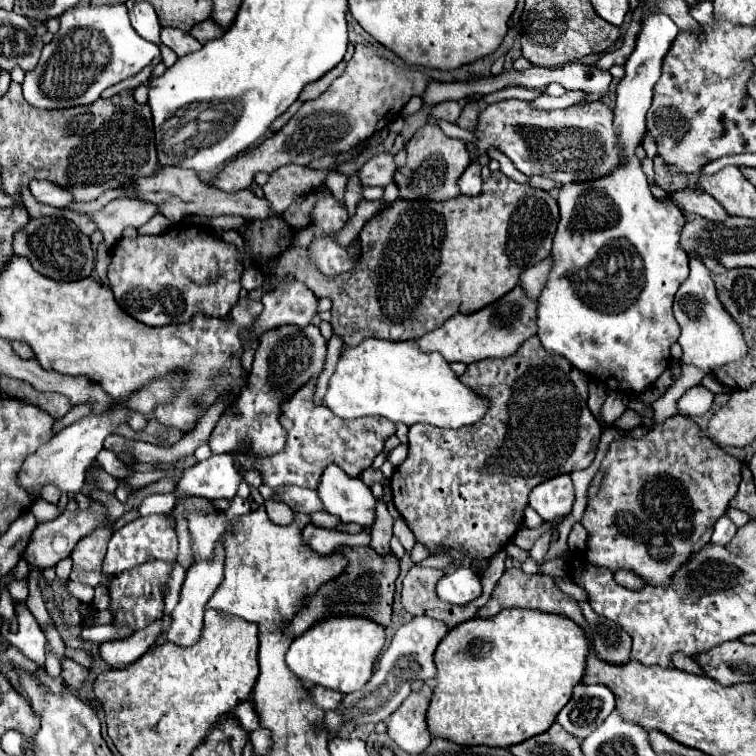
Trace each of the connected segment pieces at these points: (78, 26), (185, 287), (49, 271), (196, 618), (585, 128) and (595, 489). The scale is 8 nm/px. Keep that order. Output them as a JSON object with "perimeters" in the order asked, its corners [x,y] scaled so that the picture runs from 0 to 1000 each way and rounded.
{"perimeters":[[[[103,5],[95,13],[87,13],[79,21],[82,32],[79,40],[71,45],[69,56],[58,61],[50,90],[34,98],[29,108],[32,130],[37,138],[58,146],[71,146],[71,143],[93,143],[93,140],[106,140],[106,138],[122,138],[132,124],[148,114],[156,111],[172,101],[180,101],[190,87],[196,87],[204,77],[212,74],[212,61],[204,56],[193,56],[183,42],[175,37],[167,8],[153,5],[153,8],[119,8],[119,5]]],[[[230,299],[225,307],[212,312],[161,315],[148,335],[142,366],[159,407],[196,431],[220,431],[249,426],[259,413],[272,413],[275,418],[299,418],[315,399],[320,357],[323,354],[315,347],[312,328],[307,323],[291,320],[262,299]]],[[[82,288],[40,291],[26,307],[19,310],[19,336],[37,341],[48,360],[79,373],[116,368],[124,357],[124,333],[119,315],[111,312],[98,294]]],[[[288,722],[283,741],[280,743],[262,743],[259,749],[254,749],[246,759],[243,775],[241,775],[241,786],[238,786],[238,796],[233,799],[230,810],[228,810],[228,823],[225,831],[220,833],[220,844],[228,852],[235,854],[254,854],[262,849],[265,839],[267,839],[267,820],[270,820],[270,799],[275,796],[275,791],[280,788],[280,783],[286,783],[286,778],[291,775],[294,767],[294,751],[296,751],[296,728]]],[[[675,130],[646,138],[627,167],[632,204],[651,196],[669,204],[680,222],[696,233],[722,233],[741,243],[778,241],[804,233],[825,214],[825,204],[810,167],[810,146],[796,135],[762,138],[746,146],[712,146],[701,135]]],[[[902,548],[881,553],[849,579],[812,582],[778,646],[778,667],[770,685],[780,706],[775,741],[810,757],[828,751],[857,772],[884,772],[897,751],[931,720],[939,717],[944,690],[963,675],[963,664],[976,648],[981,611],[960,601],[931,577],[926,563]]]]}

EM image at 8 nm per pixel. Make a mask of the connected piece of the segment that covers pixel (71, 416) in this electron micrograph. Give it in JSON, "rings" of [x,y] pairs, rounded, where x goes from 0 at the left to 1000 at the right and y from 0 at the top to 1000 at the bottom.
{"rings":[[[106,534],[98,537],[86,550],[77,558],[70,561],[70,571],[74,574],[83,566],[91,563],[93,561],[101,558],[102,556],[115,550],[122,544],[122,537],[119,534]]]}

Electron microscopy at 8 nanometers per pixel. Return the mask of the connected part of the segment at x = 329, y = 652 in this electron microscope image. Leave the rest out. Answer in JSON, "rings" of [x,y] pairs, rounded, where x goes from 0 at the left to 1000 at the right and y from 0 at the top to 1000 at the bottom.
{"rings":[[[442,815],[439,820],[429,820],[429,825],[407,831],[402,841],[392,841],[378,862],[378,878],[405,905],[463,918],[481,910],[489,899],[508,849],[508,828],[492,825],[492,820],[476,815]]]}

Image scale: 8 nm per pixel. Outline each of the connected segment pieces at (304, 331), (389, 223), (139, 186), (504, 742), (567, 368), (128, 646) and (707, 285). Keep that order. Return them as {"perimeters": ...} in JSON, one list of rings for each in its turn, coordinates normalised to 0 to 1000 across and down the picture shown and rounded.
{"perimeters":[[[[381,429],[381,434],[360,434],[360,439],[349,439],[349,444],[344,444],[344,458],[336,471],[328,508],[320,513],[310,534],[310,548],[296,548],[275,582],[280,598],[310,598],[325,582],[339,601],[357,603],[370,598],[378,585],[378,569],[370,566],[368,558],[370,537],[386,519],[402,511],[413,497],[421,497],[426,492],[431,460],[434,452],[413,429],[407,434],[392,434]]],[[[659,225],[640,241],[632,259],[611,257],[587,267],[521,265],[513,278],[508,275],[508,280],[500,280],[487,296],[481,296],[479,341],[463,362],[455,360],[434,368],[423,365],[423,360],[407,349],[405,325],[415,311],[415,299],[409,298],[393,307],[386,325],[368,341],[354,365],[376,365],[376,360],[386,360],[386,365],[399,370],[418,392],[434,392],[439,397],[439,439],[442,444],[450,444],[460,460],[474,458],[484,447],[553,450],[563,439],[585,431],[603,413],[630,413],[675,386],[696,354],[728,339],[738,288],[738,267],[725,254],[685,243]]],[[[220,220],[206,233],[180,238],[180,257],[177,259],[206,267],[212,272],[214,283],[225,294],[238,294],[238,288],[243,283],[262,283],[262,286],[307,283],[307,286],[320,286],[323,291],[357,288],[357,270],[352,262],[341,262],[333,251],[317,251],[317,254],[299,257],[288,249],[280,249],[280,246],[265,241],[265,235],[254,225],[243,225],[238,220]]],[[[664,807],[661,812],[651,815],[651,817],[624,817],[608,828],[603,828],[601,833],[595,833],[585,849],[579,852],[577,857],[577,884],[579,884],[579,905],[574,910],[574,921],[571,921],[571,929],[569,929],[569,937],[566,937],[566,963],[571,968],[571,974],[577,976],[590,976],[590,979],[598,979],[603,984],[611,984],[611,987],[632,987],[632,984],[640,984],[640,987],[661,987],[661,989],[672,989],[672,987],[680,987],[683,981],[690,981],[690,979],[698,979],[720,966],[725,966],[738,942],[746,937],[746,931],[754,926],[757,921],[757,910],[762,905],[767,905],[770,894],[772,894],[772,886],[775,886],[775,868],[780,862],[780,847],[778,841],[772,839],[772,833],[759,823],[759,820],[751,820],[751,815],[741,815],[741,812],[720,812],[714,807]]],[[[712,444],[698,447],[680,471],[667,474],[667,476],[632,476],[630,481],[619,481],[619,489],[608,497],[608,503],[622,511],[630,521],[643,524],[651,537],[646,542],[646,548],[616,566],[608,569],[585,569],[569,561],[545,561],[542,571],[540,571],[540,606],[524,619],[521,630],[516,632],[516,646],[519,646],[519,656],[521,656],[521,669],[524,675],[532,680],[532,685],[537,688],[540,698],[545,701],[545,706],[550,709],[550,717],[561,720],[571,733],[595,733],[603,749],[616,749],[630,754],[630,759],[635,759],[632,749],[627,749],[632,741],[648,741],[656,730],[667,728],[667,722],[677,714],[677,709],[685,704],[688,693],[693,690],[693,672],[698,669],[698,653],[706,643],[738,630],[741,627],[754,627],[754,622],[772,622],[783,614],[786,601],[788,601],[788,587],[794,582],[796,566],[788,558],[788,553],[783,550],[780,540],[778,540],[778,497],[772,492],[767,492],[765,487],[757,487],[757,481],[751,481],[751,476],[746,476],[743,471],[728,468],[717,460]]],[[[206,820],[204,825],[193,828],[190,833],[180,833],[175,841],[164,844],[164,847],[143,847],[130,854],[130,865],[148,884],[175,878],[190,862],[196,862],[198,854],[204,854],[204,849],[212,839],[212,828],[214,828],[214,820]]],[[[923,341],[913,344],[913,365],[894,386],[892,421],[899,431],[897,455],[905,463],[902,479],[918,481],[926,489],[931,489],[934,495],[939,495],[950,484],[984,474],[989,466],[989,458],[981,447],[981,437],[979,437],[976,426],[968,423],[968,418],[955,407],[955,402],[947,392],[944,373],[937,362],[937,354]]]]}

